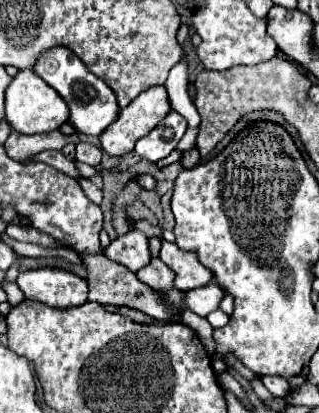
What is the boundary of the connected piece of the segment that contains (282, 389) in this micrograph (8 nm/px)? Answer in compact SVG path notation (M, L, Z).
M263 376L261 377L263 385L267 387L267 391L274 397L284 397L289 392L289 382L284 377L280 376Z

